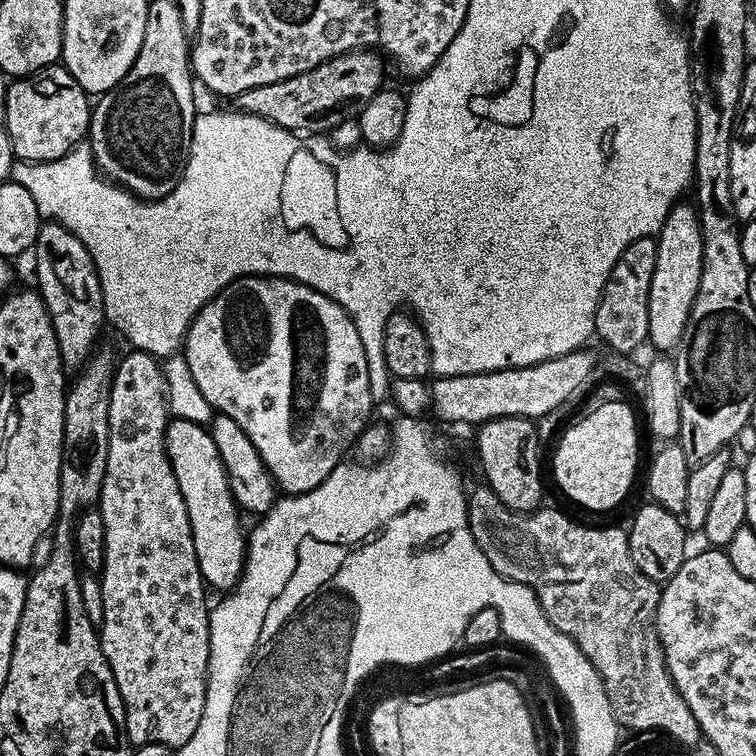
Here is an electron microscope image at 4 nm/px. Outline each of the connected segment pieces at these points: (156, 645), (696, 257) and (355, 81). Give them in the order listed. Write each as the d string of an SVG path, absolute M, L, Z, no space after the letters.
M128 350L124 357L119 357L118 363L115 365L112 373L112 389L110 390L110 410L108 411L108 425L110 426L110 454L106 458L106 478L102 482L102 490L98 501L98 509L101 512L102 520L105 522L105 562L104 569L99 573L98 579L102 586L102 620L98 626L100 634L100 645L102 646L102 654L106 654L106 662L110 662L110 670L114 674L114 682L118 682L118 690L122 694L122 702L124 703L124 713L126 714L126 730L128 731L128 740L133 746L141 744L165 744L167 748L173 750L183 749L184 745L191 744L194 738L194 730L198 730L198 722L202 722L202 710L206 706L206 690L208 689L208 663L210 662L210 626L208 625L208 614L210 611L210 603L204 597L206 593L206 585L200 567L198 566L198 558L196 557L196 547L194 546L194 538L192 537L192 523L188 517L188 507L184 501L182 490L178 486L178 478L174 478L174 470L170 466L170 458L164 450L164 431L168 429L170 419L169 405L166 399L165 377L161 361L157 357L150 355L148 352L139 350Z
M678 202L668 211L666 222L655 237L658 262L654 262L654 278L650 282L648 340L654 347L661 348L664 354L671 353L679 345L702 278L704 239L698 212L691 203L684 203Z
M352 49L343 52L302 74L283 79L282 82L268 83L266 86L255 87L235 97L234 104L243 112L254 113L274 124L282 125L300 132L308 128L310 118L326 112L342 102L359 100L365 102L383 87L384 62L375 49Z

